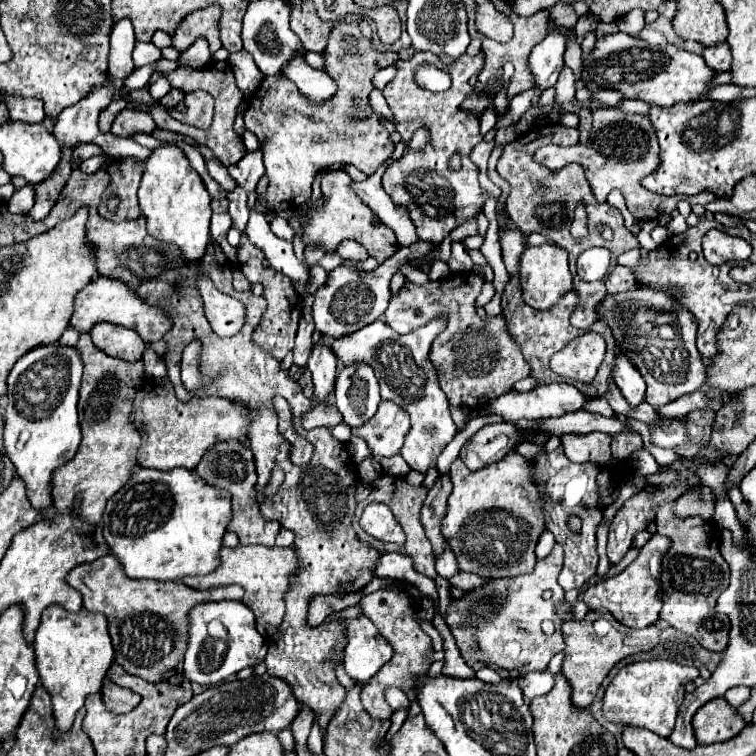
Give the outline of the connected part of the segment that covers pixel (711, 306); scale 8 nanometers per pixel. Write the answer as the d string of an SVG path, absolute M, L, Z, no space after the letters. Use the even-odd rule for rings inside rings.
M701 219L695 227L689 227L681 235L669 237L655 251L649 251L649 263L645 265L639 259L637 269L633 271L637 283L645 283L647 285L647 281L656 281L649 283L652 289L675 295L675 299L679 299L683 305L687 305L691 309L691 313L695 315L695 321L697 321L697 349L699 349L699 353L703 357L715 357L717 355L715 335L717 335L717 331L721 329L721 325L725 323L727 315L733 309L733 305L721 303L721 295L725 293L725 285L723 285L723 281L719 281L719 273L729 271L731 263L725 263L721 267L711 265L709 261L705 261L703 251L701 251L701 239L709 229L725 229L727 233L741 233L739 229L743 229L743 227L723 227L715 219L713 221ZM689 251L697 251L699 257L697 257L695 263L689 261Z

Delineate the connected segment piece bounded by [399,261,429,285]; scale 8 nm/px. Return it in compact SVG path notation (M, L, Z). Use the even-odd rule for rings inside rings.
M407 261L405 263L405 267L403 269L399 269L405 277L407 277L407 281L411 281L411 283L419 283L419 285L423 285L423 283L429 283L429 277L427 277L427 273L423 273L423 271L419 271L419 269L413 269L413 265Z

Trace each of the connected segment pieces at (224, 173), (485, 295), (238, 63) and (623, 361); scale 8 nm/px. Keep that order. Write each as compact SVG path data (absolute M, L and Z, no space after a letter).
M207 159L205 165L207 165L207 173L209 173L225 191L233 191L233 189L235 189L235 179L229 175L229 171L227 171L225 165L221 165L217 159Z
M485 282L482 287L482 291L478 298L476 299L475 305L476 307L484 307L495 294L494 287L491 282Z
M241 49L237 53L231 53L227 61L229 61L229 65L235 73L235 83L239 85L243 95L249 97L259 87L259 83L263 81L263 73L259 71L253 57L245 49Z
M617 355L611 375L615 377L615 383L621 389L627 403L631 407L637 407L645 397L645 381L641 373L633 367L633 363L625 355Z

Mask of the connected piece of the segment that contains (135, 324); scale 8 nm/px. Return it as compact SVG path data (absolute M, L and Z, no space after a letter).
M97 277L87 287L83 287L83 291L79 291L75 295L75 311L69 319L69 325L75 327L79 333L89 333L97 321L99 323L107 321L107 323L123 325L127 329L137 331L145 343L159 341L171 329L171 321L167 319L167 315L159 307L153 309L151 305L147 305L145 301L139 301L139 299L141 297L137 297L121 281L115 281L109 277Z

